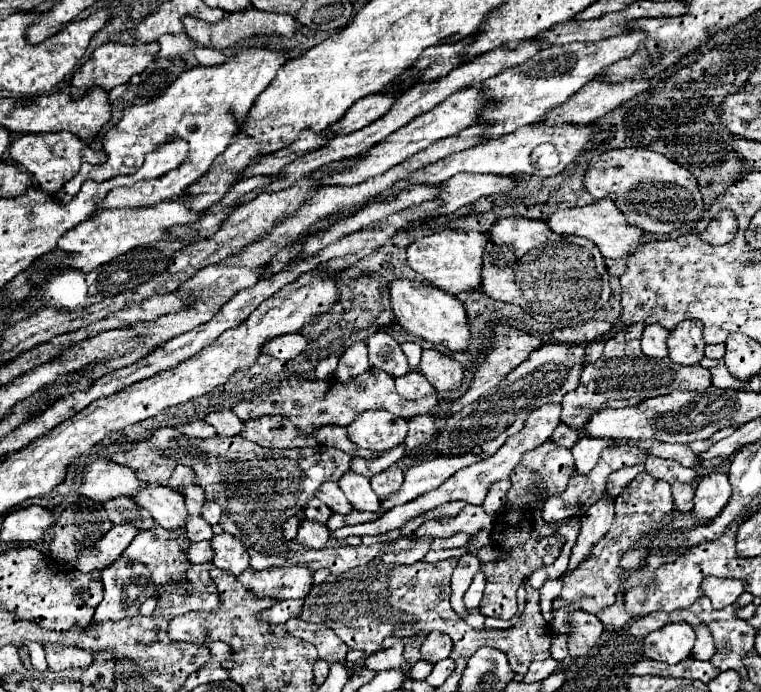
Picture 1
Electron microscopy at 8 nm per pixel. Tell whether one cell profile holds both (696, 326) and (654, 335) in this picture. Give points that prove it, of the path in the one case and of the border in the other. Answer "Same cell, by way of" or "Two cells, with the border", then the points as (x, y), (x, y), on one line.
Two cells, with the border (668, 357), (668, 346), (666, 341), (668, 340), (670, 331)

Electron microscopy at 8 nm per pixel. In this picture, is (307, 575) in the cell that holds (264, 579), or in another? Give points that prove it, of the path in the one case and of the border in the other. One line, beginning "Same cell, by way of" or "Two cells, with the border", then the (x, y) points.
Same cell, by way of (281, 571)

